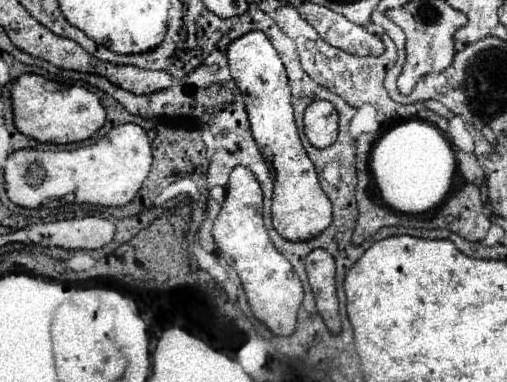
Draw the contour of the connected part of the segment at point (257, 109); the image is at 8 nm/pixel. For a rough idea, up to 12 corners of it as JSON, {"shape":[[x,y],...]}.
{"shape":[[264,32],[226,48],[260,150],[272,152],[272,222],[310,240],[332,220]]}

